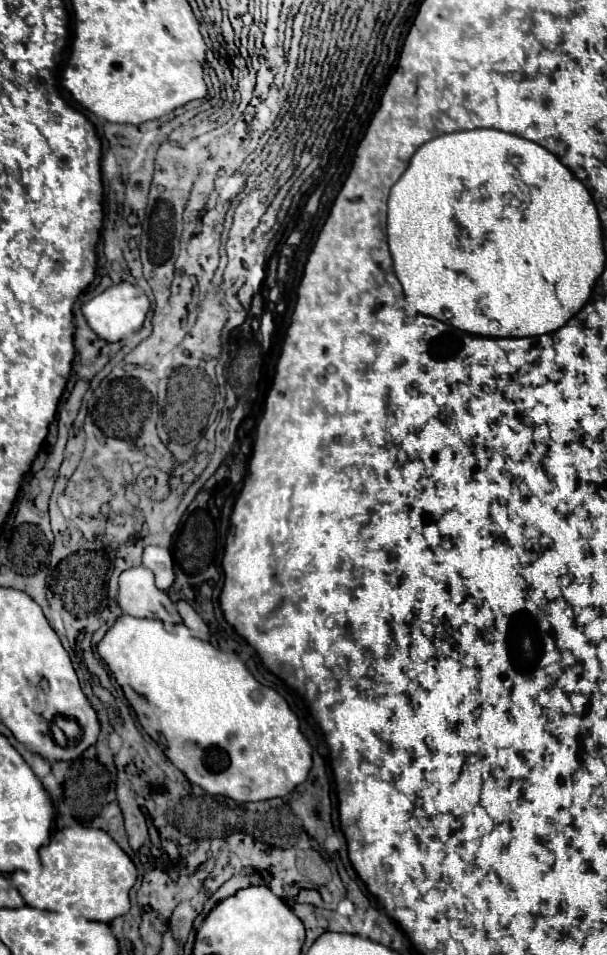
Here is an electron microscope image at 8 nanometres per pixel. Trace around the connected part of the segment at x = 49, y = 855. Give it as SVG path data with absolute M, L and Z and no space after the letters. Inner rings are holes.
M77 823L57 830L50 843L40 847L39 856L42 859L40 870L16 871L12 875L12 885L16 885L26 905L104 923L128 913L128 891L136 883L136 867L102 829Z

